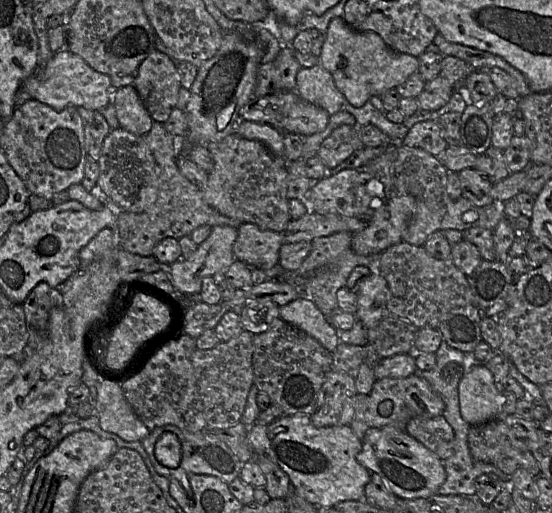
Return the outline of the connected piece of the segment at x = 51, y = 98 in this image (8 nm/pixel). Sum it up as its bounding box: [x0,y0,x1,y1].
[21,49,114,111]

